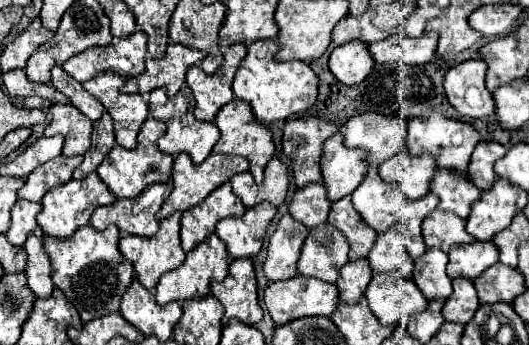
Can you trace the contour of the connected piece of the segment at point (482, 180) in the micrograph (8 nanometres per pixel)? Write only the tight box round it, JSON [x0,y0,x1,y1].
[468,141,506,191]

